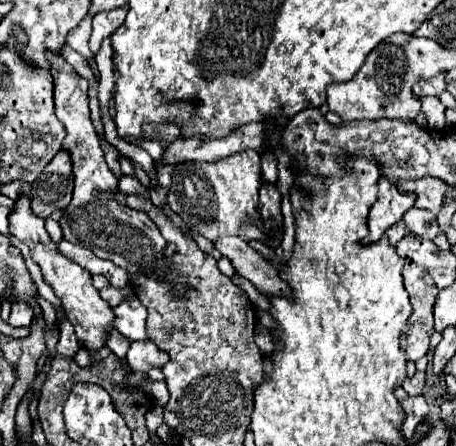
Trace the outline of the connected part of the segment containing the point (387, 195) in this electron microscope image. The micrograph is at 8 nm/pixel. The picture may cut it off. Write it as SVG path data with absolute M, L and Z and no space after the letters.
M379 178L377 186L379 186L377 202L369 210L369 236L361 240L361 244L381 240L387 228L397 224L405 216L405 212L415 206L413 194L401 194L397 186L387 178Z

